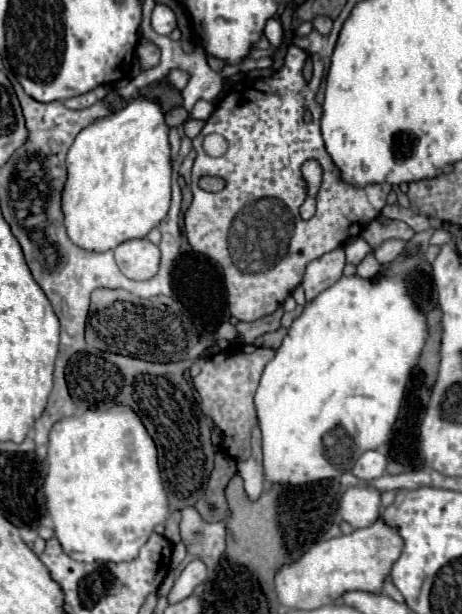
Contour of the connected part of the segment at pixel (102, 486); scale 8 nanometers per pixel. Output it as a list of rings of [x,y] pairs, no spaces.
[[[113,404],[109,410],[85,410],[81,416],[69,416],[69,418],[61,418],[59,422],[53,424],[51,432],[49,432],[49,474],[45,478],[45,496],[47,496],[47,510],[55,522],[55,536],[61,542],[63,550],[79,562],[95,562],[95,560],[105,560],[105,562],[129,562],[133,558],[137,558],[139,548],[147,542],[147,538],[151,536],[153,528],[157,524],[165,522],[165,514],[169,514],[167,508],[167,496],[163,490],[163,478],[161,478],[161,470],[159,470],[159,462],[157,462],[157,446],[153,442],[153,438],[149,436],[147,428],[143,426],[143,422],[139,420],[139,416],[135,414],[135,410],[129,410],[129,406],[125,404]]]

